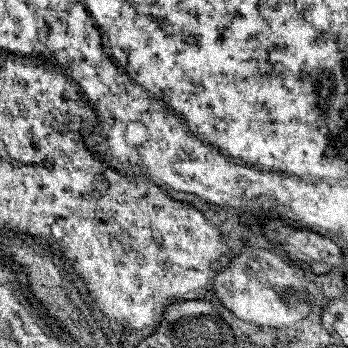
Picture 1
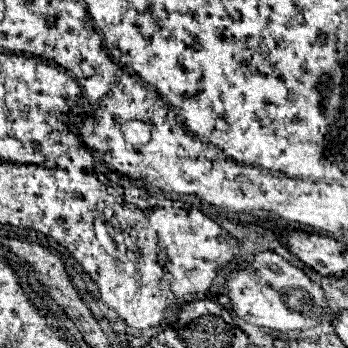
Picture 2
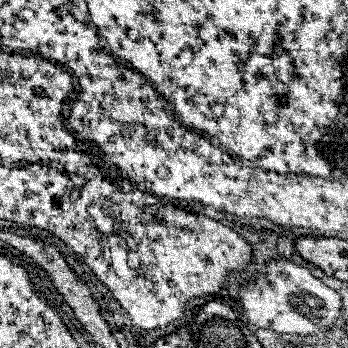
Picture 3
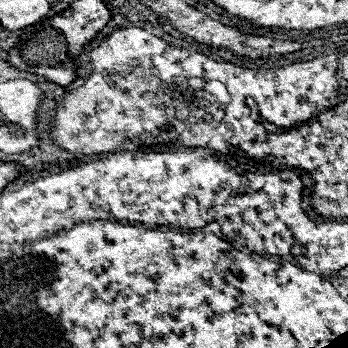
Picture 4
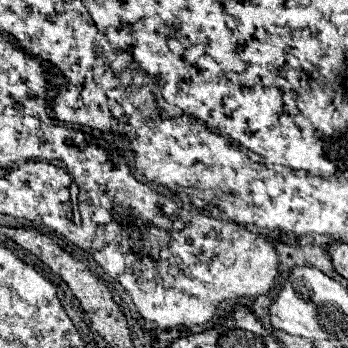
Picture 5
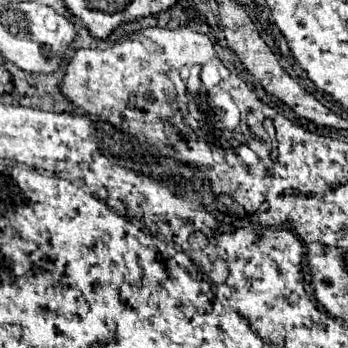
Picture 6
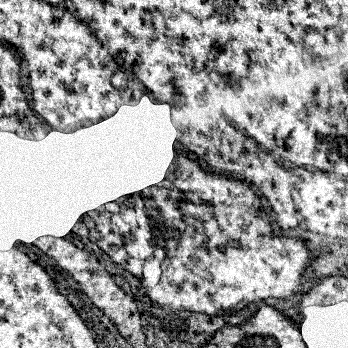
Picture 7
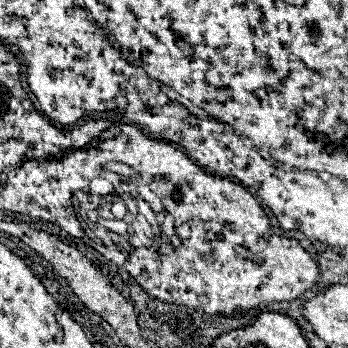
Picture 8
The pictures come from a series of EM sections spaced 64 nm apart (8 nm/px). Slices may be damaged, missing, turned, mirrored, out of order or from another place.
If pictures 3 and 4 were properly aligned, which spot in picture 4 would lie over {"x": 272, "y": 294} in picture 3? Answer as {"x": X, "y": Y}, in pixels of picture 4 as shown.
{"x": 33, "y": 111}

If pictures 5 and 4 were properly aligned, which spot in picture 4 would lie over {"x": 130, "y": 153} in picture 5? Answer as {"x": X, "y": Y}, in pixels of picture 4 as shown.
{"x": 223, "y": 173}

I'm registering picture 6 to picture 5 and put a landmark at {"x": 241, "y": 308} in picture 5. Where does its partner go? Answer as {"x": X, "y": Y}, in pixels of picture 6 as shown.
{"x": 112, "y": 38}

